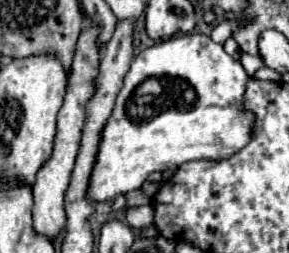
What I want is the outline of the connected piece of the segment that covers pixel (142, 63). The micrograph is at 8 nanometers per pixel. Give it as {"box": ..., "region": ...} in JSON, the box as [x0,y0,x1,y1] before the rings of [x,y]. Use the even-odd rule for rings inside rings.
{"box":[91,33,255,201],"region":[[[187,33],[183,37],[173,37],[169,41],[163,41],[155,47],[149,47],[145,51],[141,51],[133,61],[131,61],[131,67],[123,79],[123,87],[121,91],[117,93],[117,101],[115,101],[115,107],[113,107],[113,113],[107,121],[107,127],[103,129],[103,143],[99,145],[99,155],[97,155],[97,161],[95,161],[95,171],[91,173],[91,201],[107,201],[107,199],[113,199],[115,195],[125,195],[129,191],[135,191],[139,189],[145,179],[153,173],[153,171],[165,171],[165,169],[175,169],[187,161],[223,161],[235,153],[239,153],[251,139],[253,139],[253,123],[255,123],[255,115],[247,109],[243,109],[243,97],[245,97],[245,89],[247,89],[247,83],[249,83],[251,75],[243,69],[241,61],[233,59],[225,49],[223,49],[223,43],[213,43],[211,37],[203,35],[203,33]],[[149,79],[157,79],[159,85],[161,85],[161,91],[159,93],[143,93],[143,95],[137,95],[137,87],[141,87],[145,81]]]}

